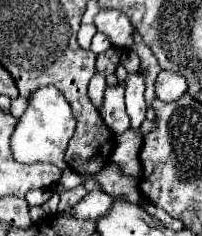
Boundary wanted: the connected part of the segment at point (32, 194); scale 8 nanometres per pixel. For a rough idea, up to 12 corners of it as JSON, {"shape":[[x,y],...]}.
{"shape":[[51,189],[28,192],[30,205],[42,205],[50,196]]}

